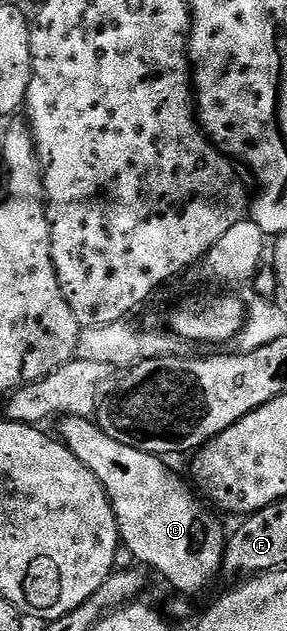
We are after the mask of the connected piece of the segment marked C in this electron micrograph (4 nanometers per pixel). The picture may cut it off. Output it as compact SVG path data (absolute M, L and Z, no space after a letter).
M65 418L62 423L60 441L76 456L79 464L83 464L97 477L107 492L109 503L115 512L117 531L121 533L120 545L129 549L130 556L137 561L134 563L162 574L177 589L178 595L194 596L193 594L203 593L212 584L213 577L216 579L220 575L225 559L227 530L221 527L220 520L216 518L218 515L198 497L188 481L185 483L165 463L168 461L164 457L139 452L139 448L111 440L111 436L107 436L107 432L103 432L93 418Z

